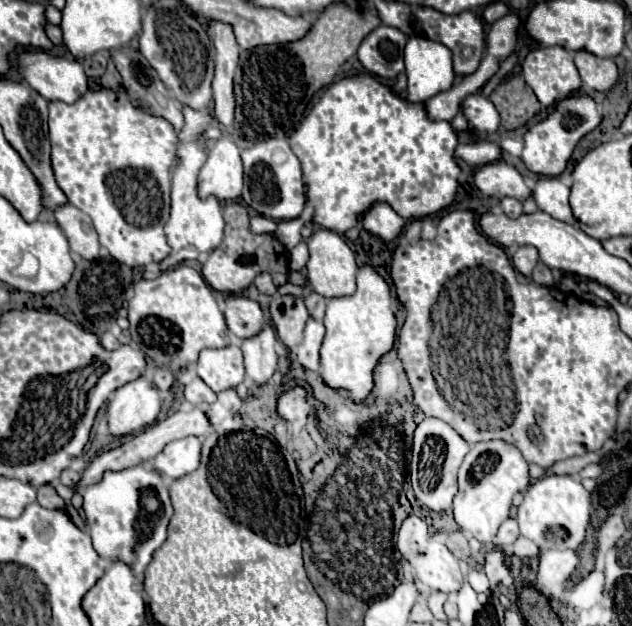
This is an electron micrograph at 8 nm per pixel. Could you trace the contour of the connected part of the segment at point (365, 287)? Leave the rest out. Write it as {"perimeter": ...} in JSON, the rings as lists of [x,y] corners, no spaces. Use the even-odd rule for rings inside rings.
{"perimeter":[[[364,265],[364,267],[360,267],[360,273],[358,273],[356,293],[350,297],[330,299],[326,305],[326,317],[324,317],[326,335],[324,335],[324,341],[320,347],[320,365],[322,365],[320,377],[322,377],[324,385],[328,385],[330,389],[346,391],[350,395],[352,403],[366,401],[366,397],[370,395],[370,391],[374,387],[374,369],[376,369],[380,357],[386,355],[394,345],[396,317],[390,309],[390,303],[392,303],[392,297],[390,297],[388,283],[370,265]]]}

